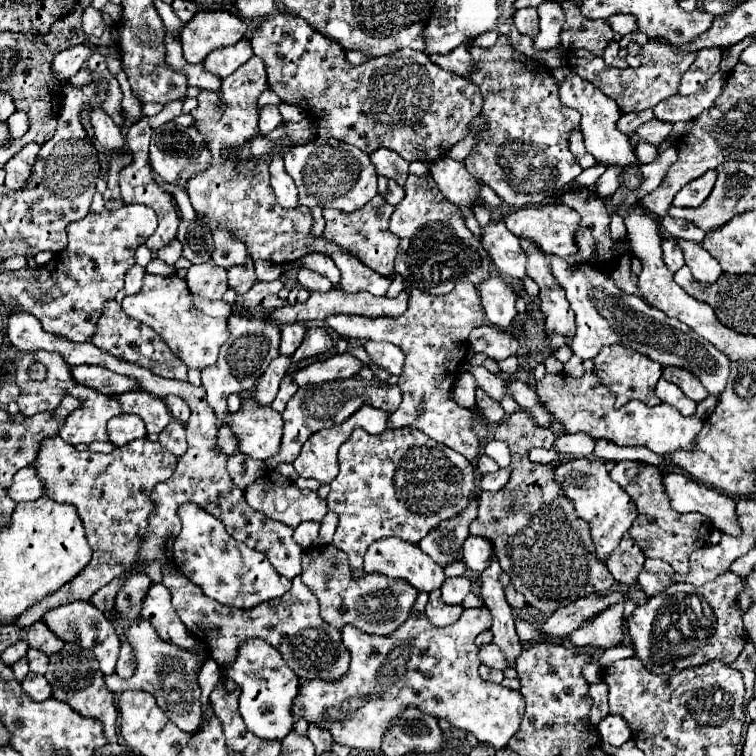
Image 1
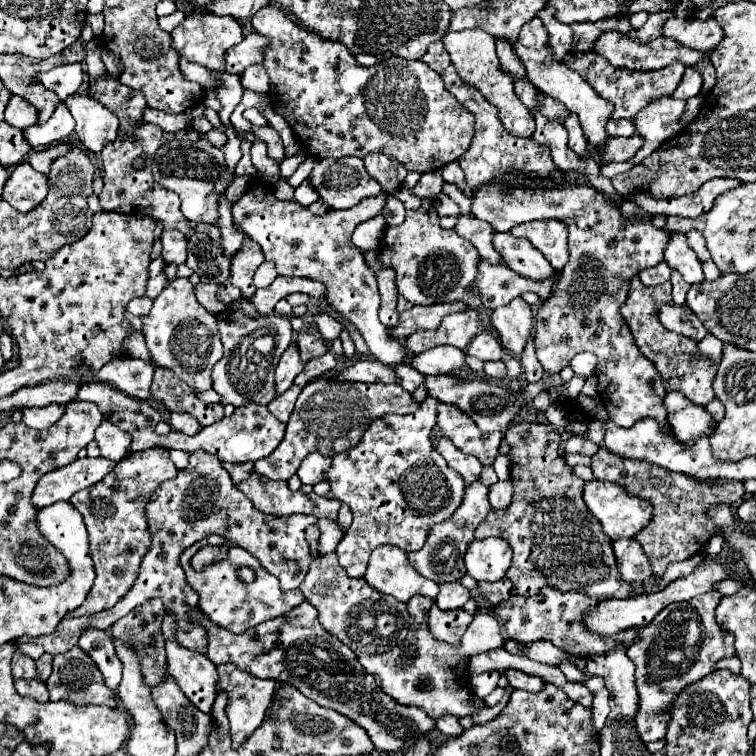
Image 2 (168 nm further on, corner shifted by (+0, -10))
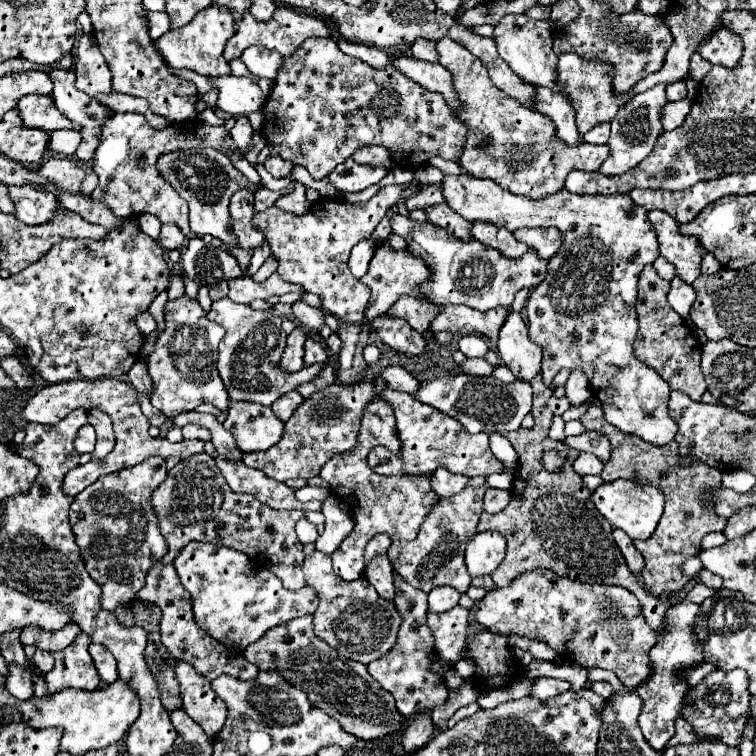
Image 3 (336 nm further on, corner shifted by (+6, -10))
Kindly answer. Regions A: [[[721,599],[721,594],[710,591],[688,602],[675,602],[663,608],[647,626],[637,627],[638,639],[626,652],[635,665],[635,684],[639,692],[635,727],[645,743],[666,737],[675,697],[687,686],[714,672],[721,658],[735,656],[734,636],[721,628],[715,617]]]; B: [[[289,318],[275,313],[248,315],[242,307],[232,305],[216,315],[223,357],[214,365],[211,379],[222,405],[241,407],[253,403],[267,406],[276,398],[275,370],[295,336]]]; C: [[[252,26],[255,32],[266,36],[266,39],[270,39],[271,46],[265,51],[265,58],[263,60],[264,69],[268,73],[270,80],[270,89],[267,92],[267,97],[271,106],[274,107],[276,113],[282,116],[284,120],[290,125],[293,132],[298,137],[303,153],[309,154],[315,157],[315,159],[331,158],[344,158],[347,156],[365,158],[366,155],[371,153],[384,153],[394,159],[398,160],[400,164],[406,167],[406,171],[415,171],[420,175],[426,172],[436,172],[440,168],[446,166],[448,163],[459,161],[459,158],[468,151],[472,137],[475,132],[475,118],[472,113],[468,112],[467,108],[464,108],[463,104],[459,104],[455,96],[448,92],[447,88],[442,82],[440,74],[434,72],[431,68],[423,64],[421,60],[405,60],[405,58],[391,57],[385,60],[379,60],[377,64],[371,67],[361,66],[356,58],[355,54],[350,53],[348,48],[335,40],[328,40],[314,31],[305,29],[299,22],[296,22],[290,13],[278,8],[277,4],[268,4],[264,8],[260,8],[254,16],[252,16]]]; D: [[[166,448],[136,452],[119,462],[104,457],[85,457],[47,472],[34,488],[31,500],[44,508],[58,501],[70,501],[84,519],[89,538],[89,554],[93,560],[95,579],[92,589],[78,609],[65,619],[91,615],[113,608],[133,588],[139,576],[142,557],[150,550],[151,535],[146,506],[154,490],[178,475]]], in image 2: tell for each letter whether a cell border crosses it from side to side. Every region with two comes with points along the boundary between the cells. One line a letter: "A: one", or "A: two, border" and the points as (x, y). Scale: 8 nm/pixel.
A: one
B: one
C: one
D: two, border (117, 462), (113, 469), (100, 481), (80, 489), (70, 500)

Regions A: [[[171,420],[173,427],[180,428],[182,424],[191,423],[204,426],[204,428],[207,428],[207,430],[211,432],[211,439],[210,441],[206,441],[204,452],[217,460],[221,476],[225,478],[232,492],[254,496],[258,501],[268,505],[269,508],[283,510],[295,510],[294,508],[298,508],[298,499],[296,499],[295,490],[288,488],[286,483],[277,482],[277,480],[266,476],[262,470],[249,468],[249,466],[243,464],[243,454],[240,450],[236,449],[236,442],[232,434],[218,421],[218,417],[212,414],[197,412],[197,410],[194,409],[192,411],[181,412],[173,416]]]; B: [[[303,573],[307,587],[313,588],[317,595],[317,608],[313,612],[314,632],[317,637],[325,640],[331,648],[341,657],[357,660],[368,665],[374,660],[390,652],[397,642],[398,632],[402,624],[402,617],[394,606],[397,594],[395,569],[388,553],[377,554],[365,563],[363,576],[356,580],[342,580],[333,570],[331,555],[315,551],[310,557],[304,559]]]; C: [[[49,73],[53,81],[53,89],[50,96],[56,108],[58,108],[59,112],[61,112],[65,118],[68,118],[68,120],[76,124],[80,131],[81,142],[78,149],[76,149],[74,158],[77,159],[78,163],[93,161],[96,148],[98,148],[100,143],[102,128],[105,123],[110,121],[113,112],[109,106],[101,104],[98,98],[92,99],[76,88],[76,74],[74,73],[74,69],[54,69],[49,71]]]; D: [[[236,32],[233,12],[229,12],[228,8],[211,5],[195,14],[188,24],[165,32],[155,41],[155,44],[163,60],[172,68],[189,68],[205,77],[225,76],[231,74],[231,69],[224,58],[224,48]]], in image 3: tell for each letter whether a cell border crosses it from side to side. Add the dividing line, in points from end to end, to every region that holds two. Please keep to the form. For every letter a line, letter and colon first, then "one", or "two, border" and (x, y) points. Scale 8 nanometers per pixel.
A: two, border (210, 441), (213, 450), (224, 460), (242, 463)
B: two, border (363, 574), (363, 577), (380, 596), (392, 601)
C: one
D: one

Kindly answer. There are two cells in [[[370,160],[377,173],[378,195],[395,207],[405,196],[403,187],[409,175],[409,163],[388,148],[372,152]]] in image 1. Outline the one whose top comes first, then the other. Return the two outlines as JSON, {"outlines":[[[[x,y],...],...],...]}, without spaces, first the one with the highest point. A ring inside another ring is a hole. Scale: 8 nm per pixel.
{"outlines":[[[[379,148],[370,154],[370,160],[375,166],[377,175],[391,178],[391,181],[404,187],[409,175],[409,163],[402,156],[388,148]]],[[[377,175],[377,190],[378,195],[384,198],[386,202],[393,204],[394,207],[405,196],[403,186],[399,186],[397,182],[391,181],[391,178],[382,177],[381,175]]]]}

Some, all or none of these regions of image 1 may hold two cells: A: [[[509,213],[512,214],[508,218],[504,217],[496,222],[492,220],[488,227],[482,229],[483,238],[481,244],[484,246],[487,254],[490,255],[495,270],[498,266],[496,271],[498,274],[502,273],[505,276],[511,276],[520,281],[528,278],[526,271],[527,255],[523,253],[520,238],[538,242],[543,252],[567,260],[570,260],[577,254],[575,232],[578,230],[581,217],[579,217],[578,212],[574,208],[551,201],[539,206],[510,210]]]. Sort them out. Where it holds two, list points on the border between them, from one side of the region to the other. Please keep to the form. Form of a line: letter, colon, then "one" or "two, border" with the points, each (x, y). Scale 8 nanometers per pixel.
A: two, border (503, 219), (505, 227), (519, 238)

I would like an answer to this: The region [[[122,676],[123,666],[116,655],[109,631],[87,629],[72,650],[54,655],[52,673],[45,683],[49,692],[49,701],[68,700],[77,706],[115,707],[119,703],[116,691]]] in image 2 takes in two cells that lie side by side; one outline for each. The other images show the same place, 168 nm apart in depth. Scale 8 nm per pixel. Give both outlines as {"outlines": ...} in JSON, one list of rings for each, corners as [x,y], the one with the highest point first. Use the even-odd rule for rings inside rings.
{"outlines":[[[[87,629],[78,639],[77,645],[94,660],[105,678],[106,686],[116,692],[123,676],[123,666],[116,655],[109,631]]],[[[75,645],[68,652],[54,655],[52,673],[45,683],[49,692],[49,701],[68,700],[77,706],[105,705],[109,707],[115,707],[119,703],[116,692],[106,686],[105,678],[96,667],[94,660],[79,645]]]]}

